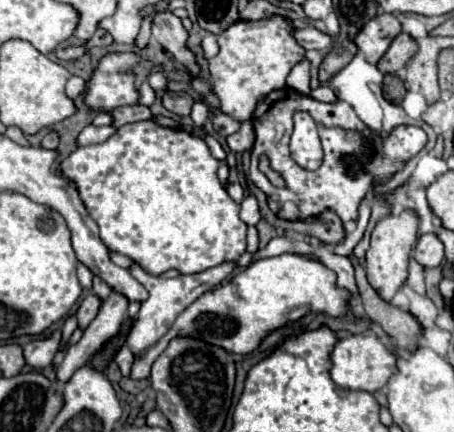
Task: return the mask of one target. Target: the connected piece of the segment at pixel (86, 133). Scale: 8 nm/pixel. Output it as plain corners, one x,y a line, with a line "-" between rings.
89,124
87,128
83,128
83,132
79,132
77,146
89,146
89,144
105,142
113,132
115,132
113,126
101,126
101,128
97,128
97,126

